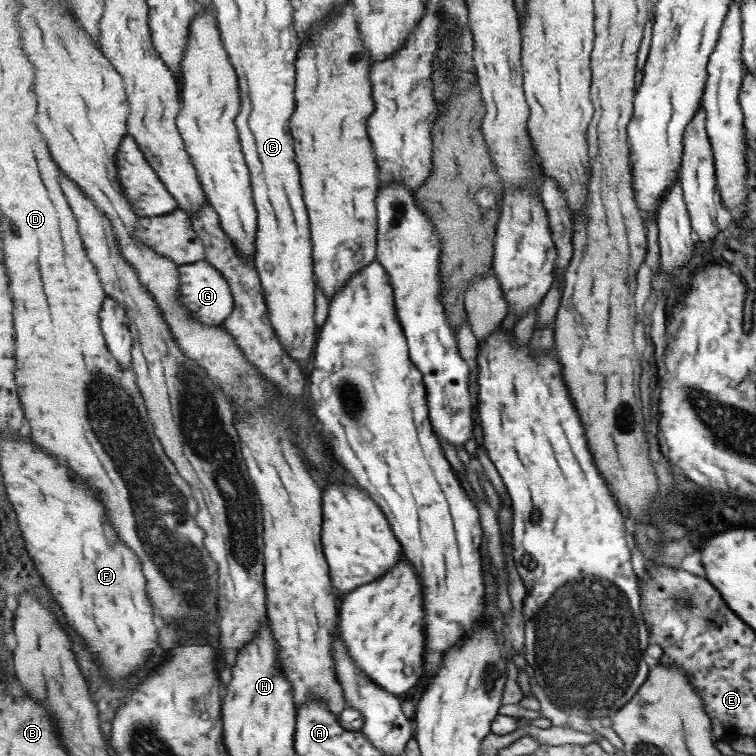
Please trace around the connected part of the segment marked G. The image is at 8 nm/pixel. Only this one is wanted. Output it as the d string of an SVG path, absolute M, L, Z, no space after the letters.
M200 261L194 264L179 265L181 274L182 290L179 293L179 300L182 304L187 304L187 312L201 324L211 324L211 326L222 326L235 310L234 294L231 290L230 282L223 276L219 269L215 269L209 262Z

